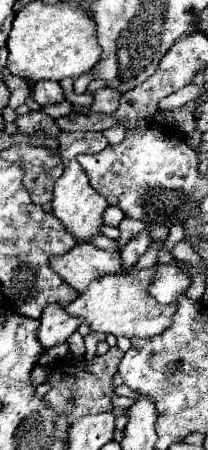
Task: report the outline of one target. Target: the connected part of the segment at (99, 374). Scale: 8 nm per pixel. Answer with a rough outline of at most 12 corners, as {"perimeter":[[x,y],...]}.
{"perimeter":[[114,346],[92,364],[52,366],[44,402],[66,432],[84,414],[112,412]]}

